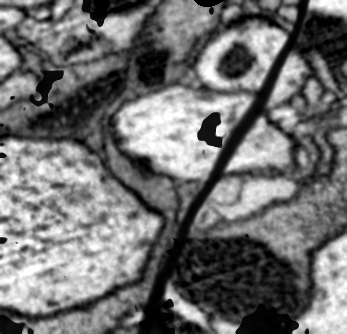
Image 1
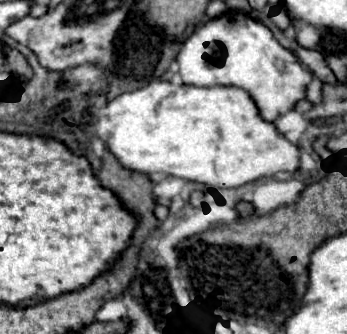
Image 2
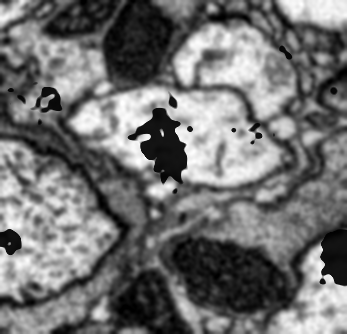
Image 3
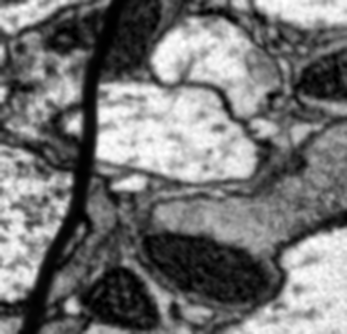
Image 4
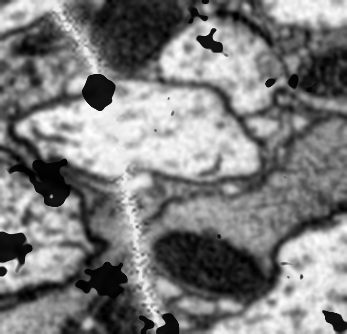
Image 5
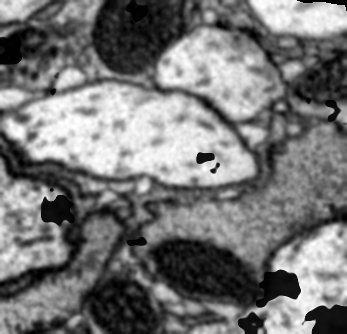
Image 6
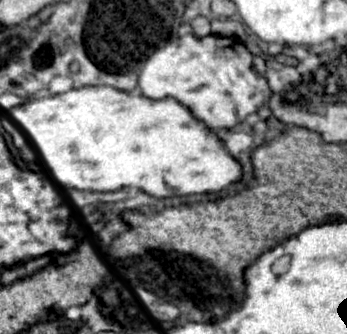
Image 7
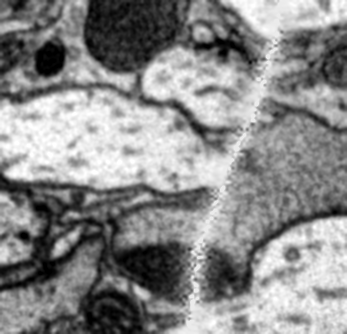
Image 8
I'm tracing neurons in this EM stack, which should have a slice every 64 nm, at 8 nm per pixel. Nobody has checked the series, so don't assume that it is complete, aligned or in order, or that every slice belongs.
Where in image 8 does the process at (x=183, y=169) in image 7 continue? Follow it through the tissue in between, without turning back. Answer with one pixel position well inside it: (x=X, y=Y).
(x=95, y=139)

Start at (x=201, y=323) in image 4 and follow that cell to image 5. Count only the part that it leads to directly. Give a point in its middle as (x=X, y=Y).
(x=195, y=306)

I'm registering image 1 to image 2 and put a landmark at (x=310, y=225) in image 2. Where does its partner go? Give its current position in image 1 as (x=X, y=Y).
(x=301, y=221)

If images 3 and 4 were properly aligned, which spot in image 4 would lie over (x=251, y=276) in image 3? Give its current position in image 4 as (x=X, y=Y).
(x=240, y=272)

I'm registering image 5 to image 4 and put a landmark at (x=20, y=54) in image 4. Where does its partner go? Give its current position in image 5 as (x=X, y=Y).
(x=5, y=55)

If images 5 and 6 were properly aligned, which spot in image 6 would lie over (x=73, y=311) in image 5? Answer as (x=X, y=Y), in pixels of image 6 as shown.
(x=71, y=304)

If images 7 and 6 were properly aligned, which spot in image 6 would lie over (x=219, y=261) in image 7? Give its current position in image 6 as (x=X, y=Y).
(x=231, y=252)

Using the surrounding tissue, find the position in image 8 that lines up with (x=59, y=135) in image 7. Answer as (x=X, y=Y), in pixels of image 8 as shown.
(x=69, y=133)

